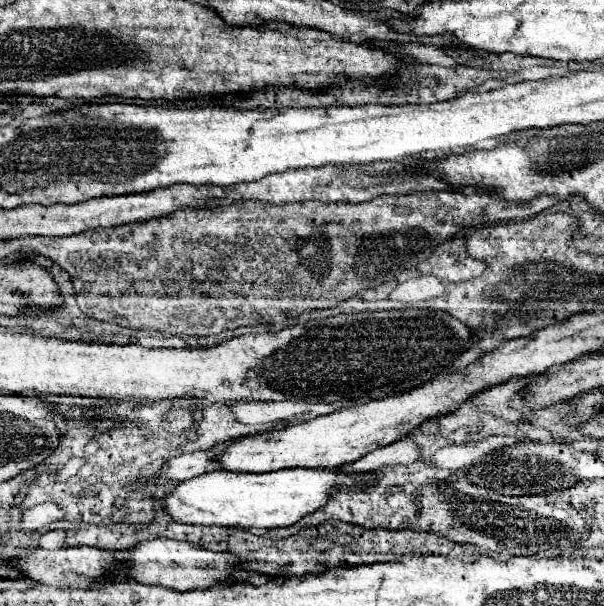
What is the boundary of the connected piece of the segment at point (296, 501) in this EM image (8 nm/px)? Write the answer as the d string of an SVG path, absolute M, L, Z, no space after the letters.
M283 469L271 473L233 473L233 471L215 471L203 473L199 477L179 481L165 495L167 513L181 523L199 523L199 525L219 525L219 527L241 527L241 529L275 529L289 527L311 515L315 509L325 507L333 489L339 487L373 487L377 479L371 473L345 473L341 469Z

